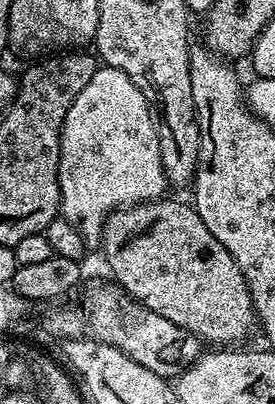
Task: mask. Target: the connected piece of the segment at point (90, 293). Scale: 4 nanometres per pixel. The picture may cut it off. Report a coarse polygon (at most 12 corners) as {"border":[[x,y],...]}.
{"border":[[88,281],[78,309],[46,331],[90,337],[166,379],[201,338],[140,305],[116,281]]}

